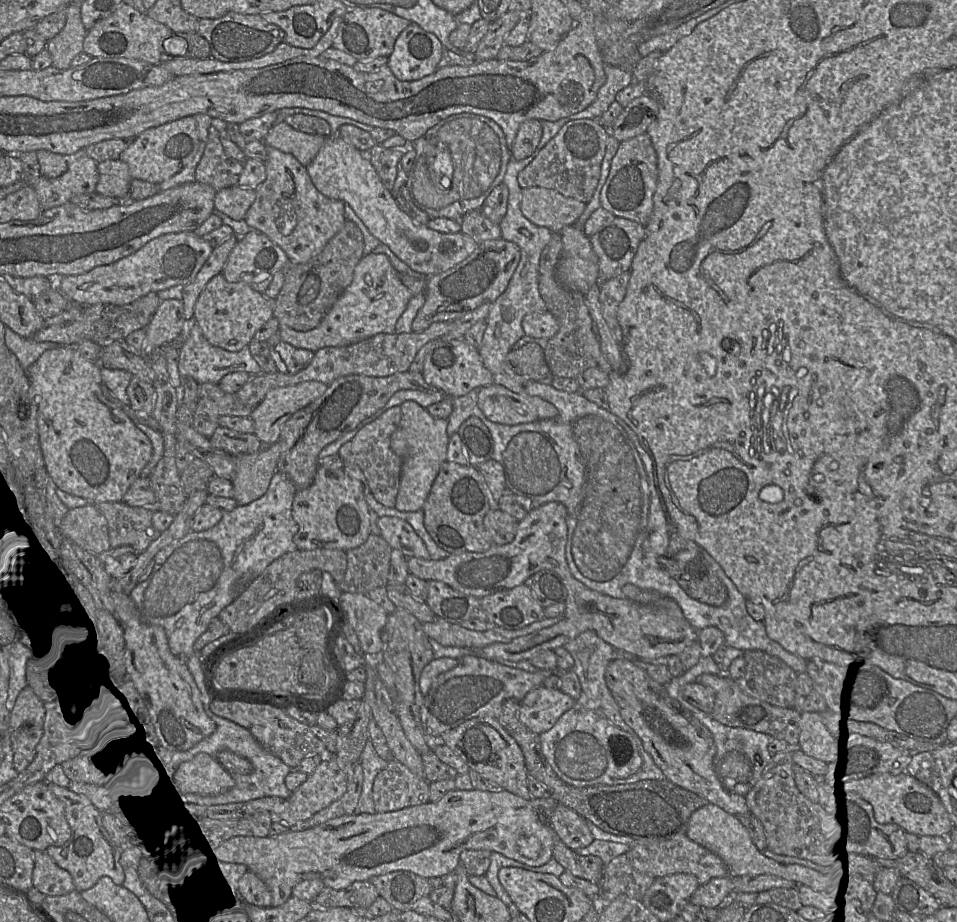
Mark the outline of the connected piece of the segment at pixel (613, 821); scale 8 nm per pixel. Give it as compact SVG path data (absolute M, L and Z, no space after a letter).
M515 699L505 700L501 707L501 714L497 720L520 746L524 754L526 769L529 776L532 776L540 781L548 789L548 794L552 795L559 804L574 810L584 819L591 821L597 827L607 833L636 839L637 844L668 841L677 837L683 837L686 835L688 822L691 815L697 809L709 803L705 798L680 786L677 786L668 779L646 779L629 784L594 785L581 788L571 786L562 781L555 774L546 758L544 757L540 742L540 734L532 732L521 722L520 701Z

